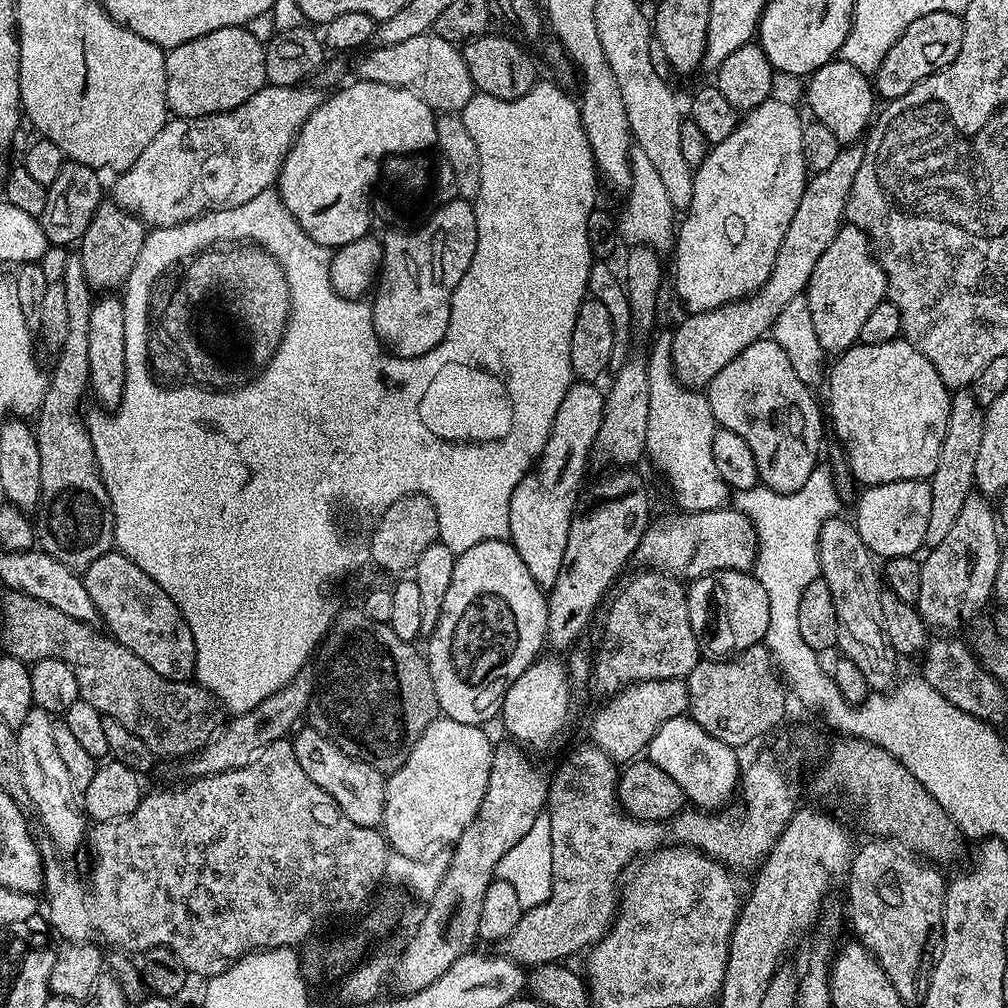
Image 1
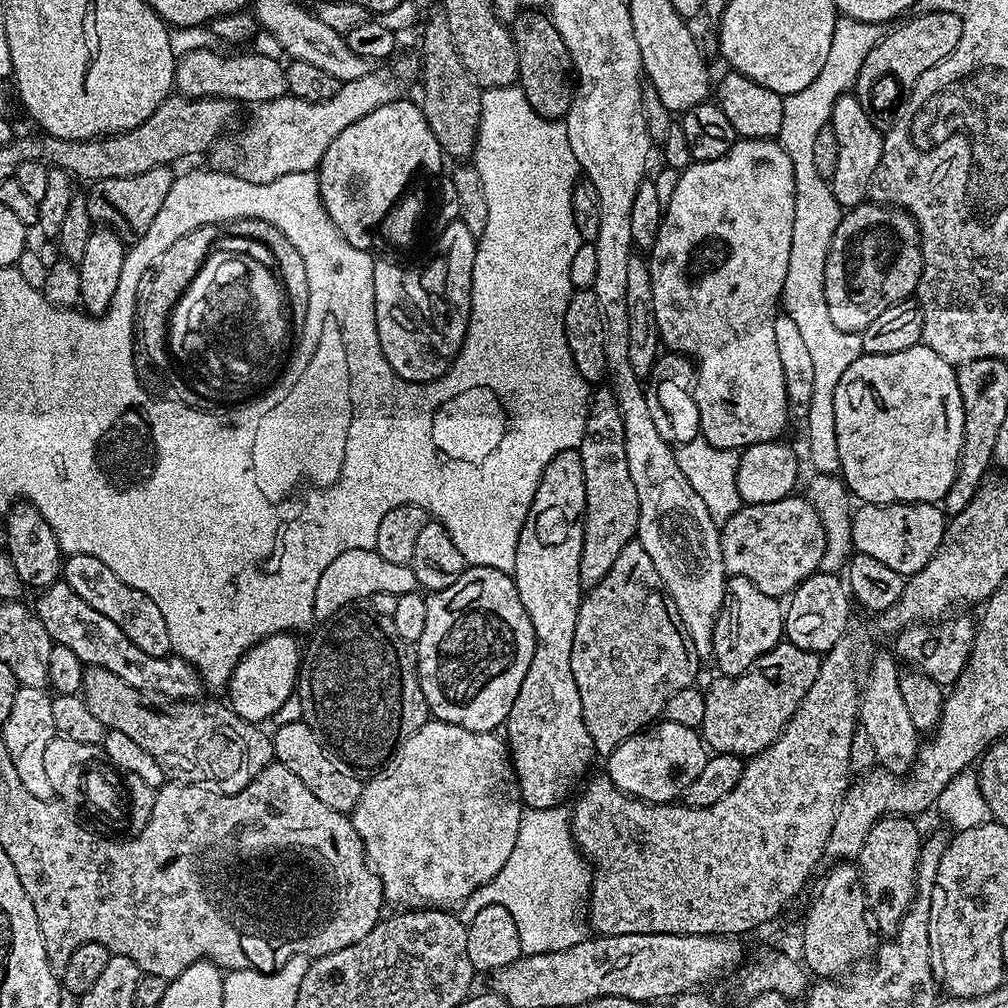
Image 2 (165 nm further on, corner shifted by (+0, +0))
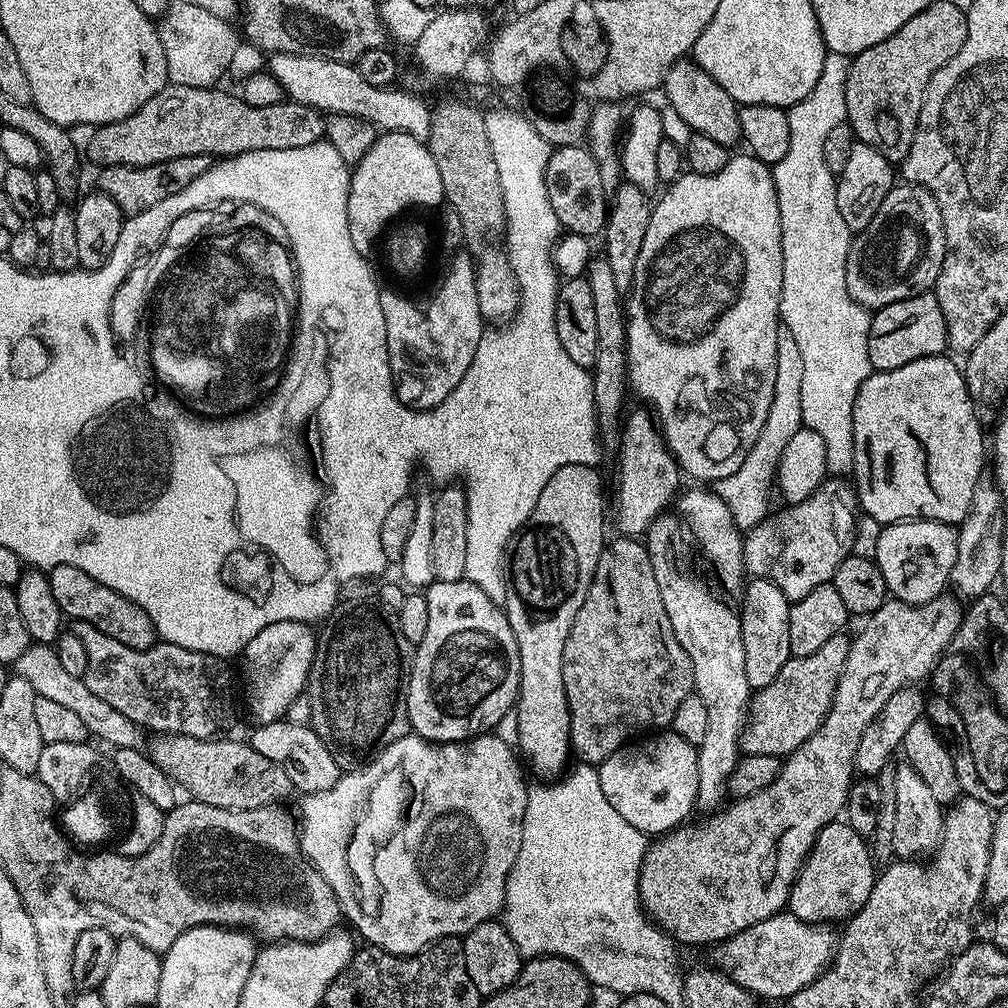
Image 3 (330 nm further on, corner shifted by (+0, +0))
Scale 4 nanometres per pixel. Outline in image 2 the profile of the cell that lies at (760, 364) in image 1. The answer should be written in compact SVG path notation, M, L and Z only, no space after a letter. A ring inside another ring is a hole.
M737 139L736 145L722 158L694 162L679 173L672 193L667 193L664 217L658 226L658 238L647 257L650 278L654 286L654 318L660 331L660 342L665 349L678 352L695 361L696 378L694 399L700 411L699 435L716 448L743 450L751 444L781 439L784 427L790 421L786 377L782 375L782 358L774 342L774 322L778 315L778 305L784 295L786 266L790 266L790 242L794 238L794 166L790 166L790 154L780 145L779 139L746 140Z

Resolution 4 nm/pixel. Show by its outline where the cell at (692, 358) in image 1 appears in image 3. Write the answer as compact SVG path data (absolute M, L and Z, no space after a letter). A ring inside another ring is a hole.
M643 411L627 413L615 453L617 533L633 538L643 537L647 533L653 520L667 509L664 507L668 502L670 504L673 501L682 481L680 466L665 444L653 413Z

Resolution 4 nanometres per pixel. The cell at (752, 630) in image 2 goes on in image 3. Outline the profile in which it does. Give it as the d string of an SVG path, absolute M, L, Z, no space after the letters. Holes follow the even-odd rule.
M752 578L745 583L742 593L744 605L739 605L740 633L742 634L742 646L746 650L746 682L749 689L759 690L770 686L782 666L791 660L793 655L790 650L790 610L792 604L774 586L774 582Z

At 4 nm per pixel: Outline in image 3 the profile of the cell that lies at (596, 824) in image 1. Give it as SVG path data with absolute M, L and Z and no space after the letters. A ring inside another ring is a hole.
M941 594L936 599L930 601L929 604L918 604L915 606L895 598L885 600L883 606L877 612L872 613L871 616L863 621L864 629L856 637L854 635L851 637L848 645L846 666L838 678L836 693L832 699L830 710L822 722L822 726L818 726L818 730L814 734L810 734L810 738L806 738L806 742L802 742L802 746L798 746L798 750L794 750L786 757L780 765L778 778L774 778L774 782L770 782L770 786L766 786L766 790L758 790L758 794L729 803L723 810L704 818L701 824L692 824L693 822L685 823L679 828L672 829L671 832L664 833L655 842L649 843L648 852L644 855L644 861L640 867L640 904L644 907L645 912L648 914L648 919L652 923L659 924L664 932L668 933L673 940L681 945L712 944L711 946L716 946L723 941L729 940L734 934L738 934L766 918L776 916L779 912L785 911L792 884L796 880L796 875L800 873L800 868L804 865L804 859L808 857L810 850L814 846L816 835L828 823L837 819L843 813L845 804L848 803L848 791L852 789L854 773L856 772L858 742L862 742L862 733L866 731L866 726L870 726L870 722L874 722L874 718L880 714L882 706L886 706L886 702L890 702L890 698L898 689L916 682L912 680L920 680L923 676L924 679L931 677L933 668L936 667L944 651L948 649L948 643L954 638L954 634L960 625L962 604L959 599L951 598L952 600L947 600L946 597L947 595Z

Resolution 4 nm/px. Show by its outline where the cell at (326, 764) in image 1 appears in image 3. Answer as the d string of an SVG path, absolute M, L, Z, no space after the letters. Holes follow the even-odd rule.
M285 718L269 724L257 724L251 730L252 748L265 758L270 758L270 762L278 762L278 766L290 774L290 782L297 793L330 790L330 786L340 780L342 770L338 762L334 762L334 754L326 750L326 742L322 742L322 738L318 738L318 734L307 723L295 724L292 718Z

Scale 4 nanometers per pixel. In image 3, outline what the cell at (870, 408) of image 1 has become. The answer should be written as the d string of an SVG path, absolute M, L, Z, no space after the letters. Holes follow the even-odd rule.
M947 355L931 356L930 358L918 358L914 362L906 362L906 366L898 366L898 370L886 370L885 372L873 371L871 376L862 382L858 394L854 398L854 466L852 472L854 479L854 491L859 507L872 520L877 520L877 525L900 524L904 520L937 520L943 524L959 526L966 518L970 510L970 502L974 502L974 486L978 486L980 477L985 475L984 452L986 456L986 436L980 429L980 420L976 417L978 411L970 390L964 381L964 374L959 363L947 360Z

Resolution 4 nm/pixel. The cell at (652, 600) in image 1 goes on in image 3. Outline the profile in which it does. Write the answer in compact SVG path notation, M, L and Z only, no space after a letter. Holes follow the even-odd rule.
M620 536L615 539L609 539L605 543L604 553L598 558L598 566L594 570L594 578L590 582L590 590L586 590L582 610L578 610L578 618L574 618L574 626L570 626L570 638L566 638L566 650L562 650L562 686L566 690L566 702L570 710L572 750L577 757L580 755L579 759L583 763L593 766L599 766L606 758L610 758L610 754L625 747L633 738L643 737L653 730L667 729L674 718L674 710L678 710L682 698L693 695L694 692L692 663L686 650L682 650L682 642L678 642L678 638L674 638L674 626L670 626L666 606L662 606L662 590L658 590L658 578L654 578L654 566L648 557L647 547L639 539L630 536Z

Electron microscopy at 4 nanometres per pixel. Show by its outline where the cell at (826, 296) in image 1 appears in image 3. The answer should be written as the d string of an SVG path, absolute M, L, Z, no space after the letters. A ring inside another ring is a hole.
M897 183L886 194L882 206L878 206L878 214L874 214L870 226L853 235L846 258L846 290L850 298L854 298L854 302L869 310L885 308L908 296L921 296L922 293L935 289L945 254L946 234L938 202L934 202L934 198L922 186Z

